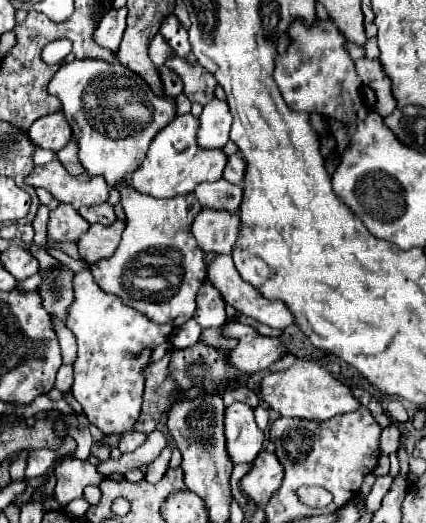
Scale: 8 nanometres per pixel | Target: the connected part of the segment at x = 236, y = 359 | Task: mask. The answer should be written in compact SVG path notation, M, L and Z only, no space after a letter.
M226 321L226 325L222 325L222 335L226 339L240 339L240 343L228 351L228 361L232 367L246 373L264 371L286 353L280 339L264 337L252 327L238 321Z

